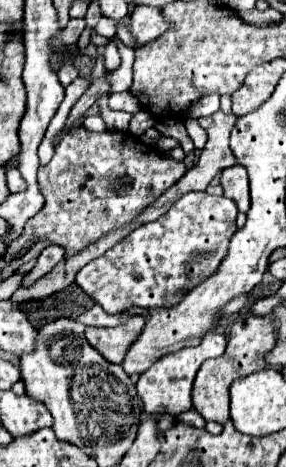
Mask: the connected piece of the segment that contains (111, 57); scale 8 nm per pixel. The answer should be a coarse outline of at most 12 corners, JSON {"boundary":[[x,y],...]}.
{"boundary":[[112,41],[98,47],[108,71],[120,67],[120,55]]}

